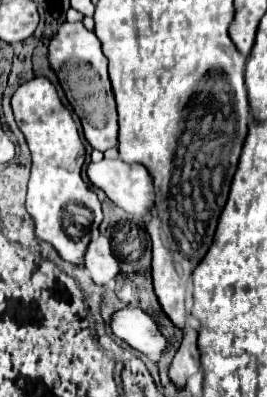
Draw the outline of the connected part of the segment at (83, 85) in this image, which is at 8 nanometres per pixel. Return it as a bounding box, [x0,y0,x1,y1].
[48,22,118,152]

